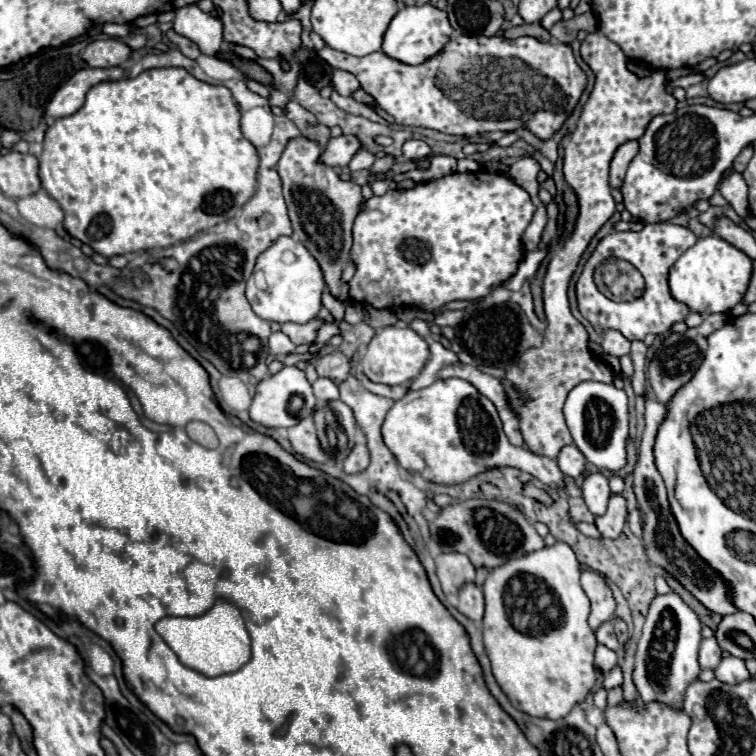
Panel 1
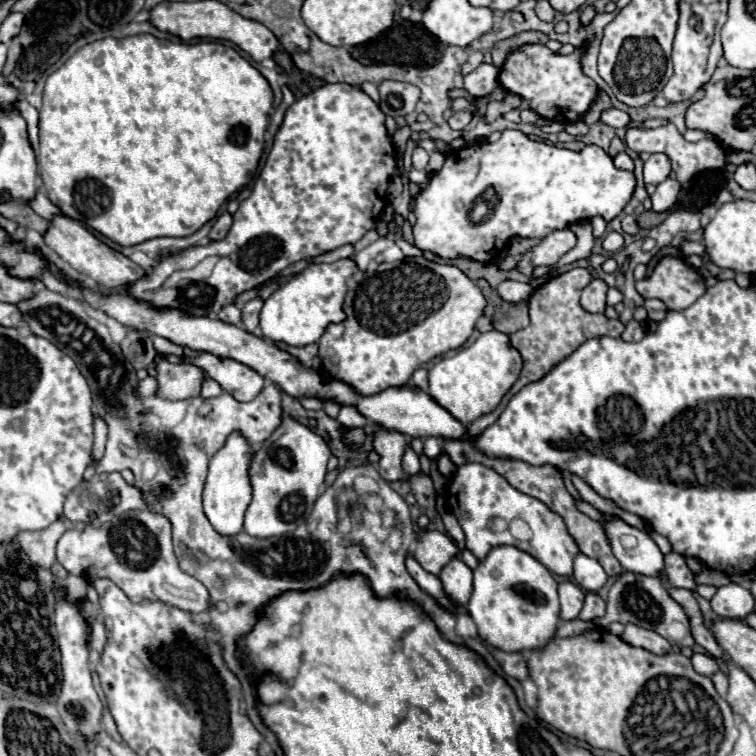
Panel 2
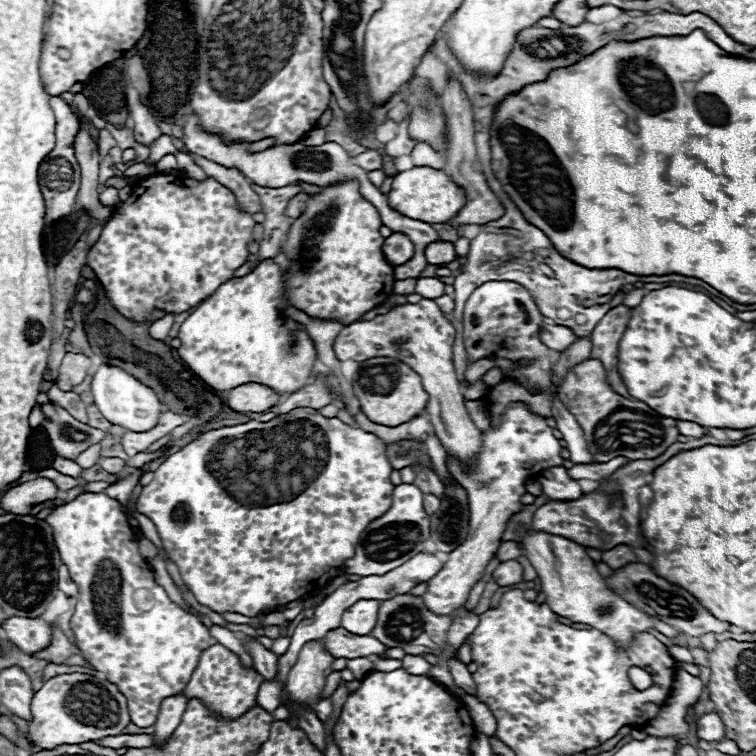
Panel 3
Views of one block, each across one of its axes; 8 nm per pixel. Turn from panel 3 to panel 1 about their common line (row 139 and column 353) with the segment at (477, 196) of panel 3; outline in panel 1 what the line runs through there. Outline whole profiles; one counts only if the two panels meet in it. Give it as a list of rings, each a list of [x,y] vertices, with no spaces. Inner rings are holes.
[[[360,442],[360,444],[356,444],[352,448],[352,452],[348,454],[348,458],[344,460],[344,472],[348,472],[348,474],[362,472],[368,466],[368,460],[370,460],[368,448],[366,448],[366,444]]]

